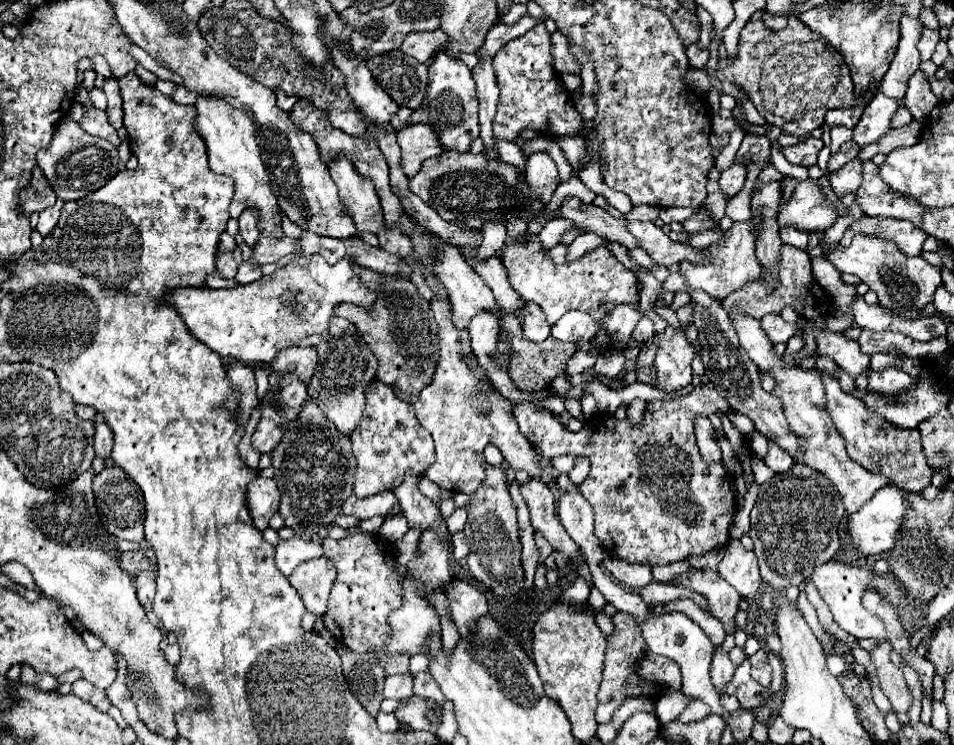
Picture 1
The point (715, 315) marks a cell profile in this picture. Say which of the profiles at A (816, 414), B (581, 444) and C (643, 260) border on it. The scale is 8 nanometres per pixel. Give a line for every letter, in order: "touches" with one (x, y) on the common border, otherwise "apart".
A: touches (788, 424)
B: touches (721, 394)
C: apart

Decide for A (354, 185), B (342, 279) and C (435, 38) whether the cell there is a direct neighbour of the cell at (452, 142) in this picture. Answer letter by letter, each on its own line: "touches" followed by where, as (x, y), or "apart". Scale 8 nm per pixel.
A: apart
B: apart
C: touches (434, 55)

